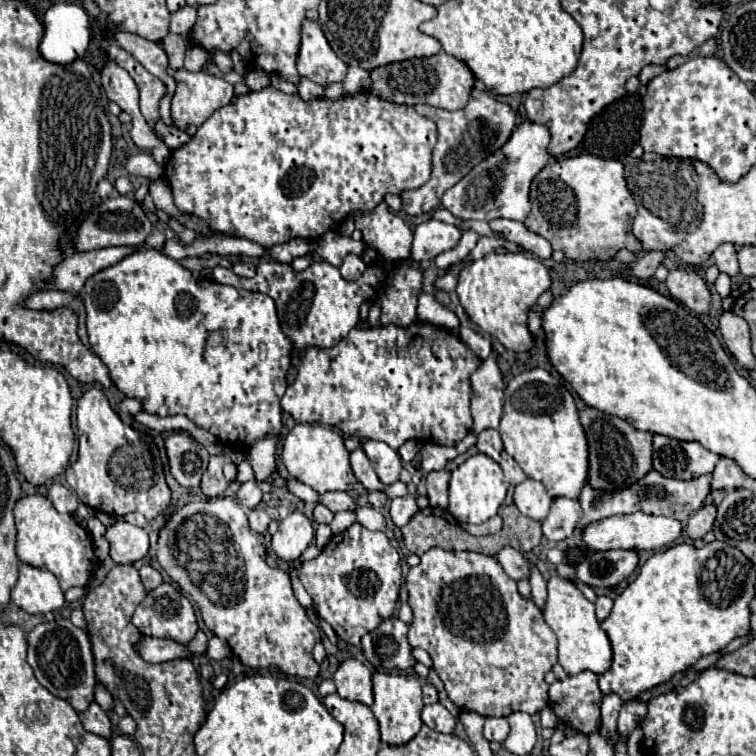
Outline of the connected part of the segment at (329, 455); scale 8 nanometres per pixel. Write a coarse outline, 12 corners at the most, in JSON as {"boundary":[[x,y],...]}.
{"boundary":[[297,424],[283,442],[289,476],[317,492],[351,490],[335,428]]}

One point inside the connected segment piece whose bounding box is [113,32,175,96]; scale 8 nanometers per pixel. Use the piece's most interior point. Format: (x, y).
(150, 54)

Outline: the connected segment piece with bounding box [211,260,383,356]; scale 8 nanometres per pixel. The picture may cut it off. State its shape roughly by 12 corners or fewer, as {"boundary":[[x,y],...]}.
{"boundary":[[261,262],[253,278],[213,268],[211,280],[275,300],[293,356],[331,348],[379,286],[371,266]]}

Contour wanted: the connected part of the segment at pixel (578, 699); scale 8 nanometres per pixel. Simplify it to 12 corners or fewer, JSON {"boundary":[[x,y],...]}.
{"boundary":[[597,674],[549,686],[549,706],[583,734],[599,728]]}

